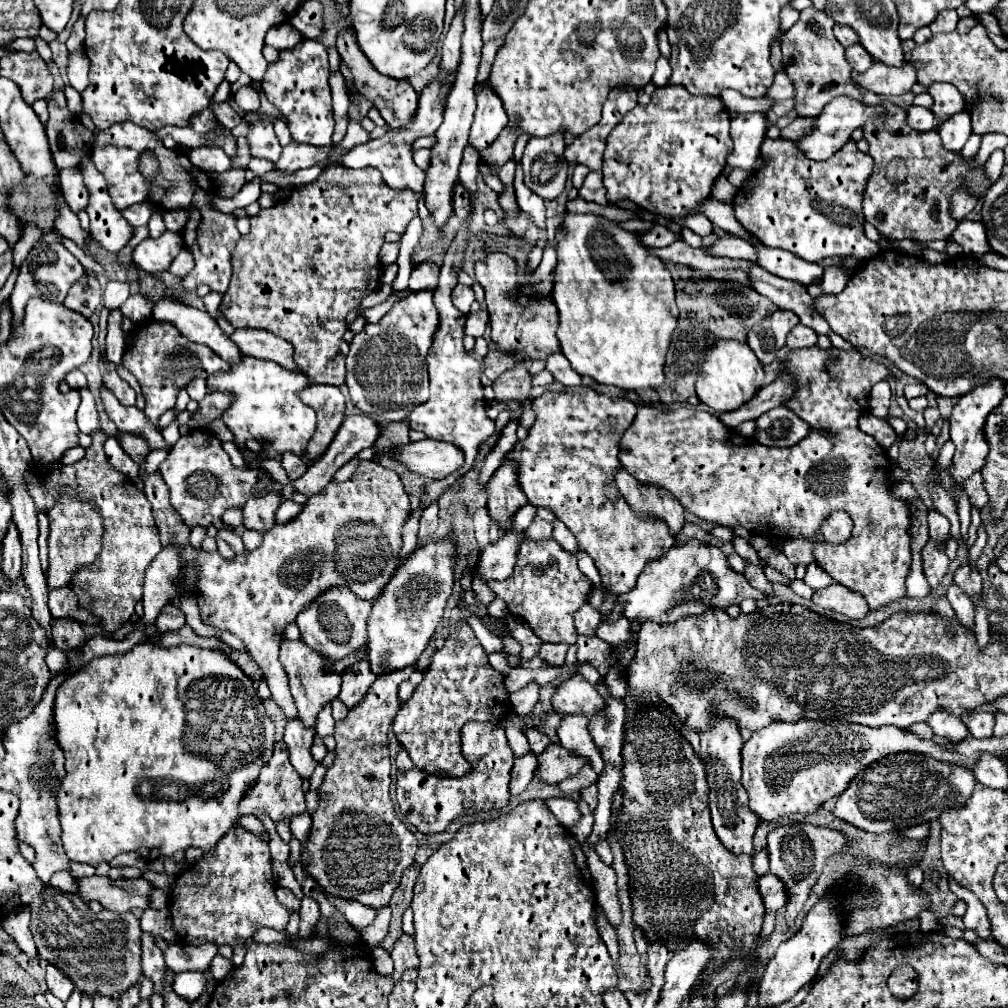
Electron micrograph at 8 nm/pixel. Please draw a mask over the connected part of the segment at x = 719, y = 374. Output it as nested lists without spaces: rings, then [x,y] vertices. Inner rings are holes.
[[[720,340],[708,352],[706,362],[702,364],[702,374],[696,380],[696,394],[702,404],[710,406],[716,412],[730,412],[746,404],[756,390],[762,386],[764,370],[756,354],[748,348],[748,344],[738,340]]]

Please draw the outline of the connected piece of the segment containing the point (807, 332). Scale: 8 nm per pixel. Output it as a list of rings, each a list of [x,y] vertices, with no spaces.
[[[798,324],[796,328],[792,328],[792,332],[788,334],[786,346],[790,350],[794,348],[804,348],[804,346],[814,346],[816,344],[816,332],[812,328],[806,328],[802,324]]]

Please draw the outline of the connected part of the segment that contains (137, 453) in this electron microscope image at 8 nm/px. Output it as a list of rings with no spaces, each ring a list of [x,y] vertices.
[[[120,434],[120,444],[132,456],[132,460],[136,460],[136,464],[142,466],[146,462],[146,456],[150,450],[142,438],[138,438],[134,434]]]

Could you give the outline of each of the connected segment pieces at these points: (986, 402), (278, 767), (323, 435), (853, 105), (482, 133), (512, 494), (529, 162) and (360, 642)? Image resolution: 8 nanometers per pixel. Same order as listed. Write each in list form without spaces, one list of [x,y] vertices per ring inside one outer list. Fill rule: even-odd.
[[[990,380],[986,386],[980,386],[980,388],[974,388],[970,394],[962,396],[958,400],[958,404],[952,408],[952,414],[948,416],[948,422],[950,422],[950,440],[954,442],[956,446],[956,452],[954,452],[954,460],[952,460],[952,466],[950,466],[950,476],[954,480],[954,484],[958,488],[962,488],[962,482],[972,476],[974,472],[978,472],[984,462],[986,462],[986,454],[988,454],[988,444],[984,440],[984,422],[986,422],[986,416],[996,408],[996,404],[1000,404],[1000,400],[1004,398],[1004,384],[1000,380]]]
[[[284,742],[276,744],[276,750],[274,750],[272,758],[260,770],[258,784],[248,792],[248,796],[244,796],[244,800],[240,800],[240,812],[254,812],[258,808],[264,808],[274,822],[284,820],[286,824],[290,824],[290,816],[306,810],[304,792],[302,792],[302,778],[292,768],[292,764],[288,760],[288,752],[284,748]]]
[[[312,384],[304,388],[304,392],[300,392],[300,400],[304,400],[304,404],[316,410],[318,416],[316,432],[308,442],[308,456],[316,456],[318,460],[344,420],[344,396],[336,386]]]
[[[838,96],[824,106],[824,110],[816,116],[816,128],[808,132],[804,138],[800,138],[796,142],[796,148],[804,150],[804,156],[808,156],[810,160],[828,160],[834,152],[838,152],[848,142],[850,132],[854,132],[856,128],[864,126],[870,120],[876,120],[880,114],[882,114],[882,108],[864,106],[858,100],[852,100],[848,96]]]
[[[484,88],[476,92],[476,102],[478,102],[478,108],[474,112],[470,144],[476,150],[484,150],[488,148],[488,144],[492,144],[492,140],[496,140],[496,136],[500,136],[500,132],[504,130],[504,124],[508,124],[508,114],[504,112],[504,106],[500,104],[500,100],[496,100],[492,92],[484,92]]]
[[[506,462],[502,464],[494,476],[486,484],[488,492],[488,514],[490,518],[500,526],[502,532],[512,528],[512,516],[522,508],[528,500],[524,492],[518,486],[518,476],[516,476],[516,464]]]
[[[564,134],[532,138],[522,156],[524,184],[544,200],[554,200],[566,186],[568,162],[564,160]]]
[[[328,588],[328,592],[322,592],[312,604],[308,604],[308,608],[304,608],[304,612],[300,612],[296,624],[302,632],[302,640],[312,650],[330,660],[342,660],[366,644],[366,620],[370,608],[370,602],[360,600],[354,592],[348,592],[348,588]]]

